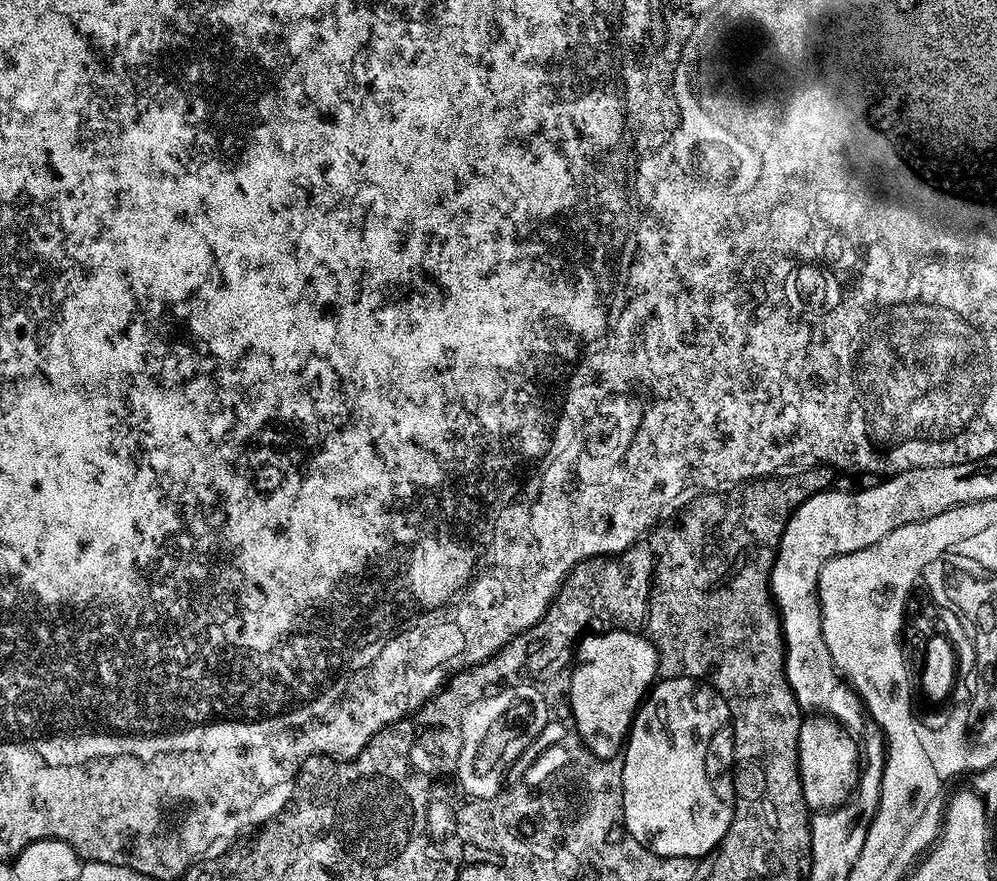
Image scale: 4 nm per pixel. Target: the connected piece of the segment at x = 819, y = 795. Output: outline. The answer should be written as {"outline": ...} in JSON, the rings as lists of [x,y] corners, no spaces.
{"outline":[[[818,714],[799,725],[797,731],[797,771],[803,782],[805,807],[814,812],[832,812],[843,807],[858,782],[858,746],[834,720]]]}

